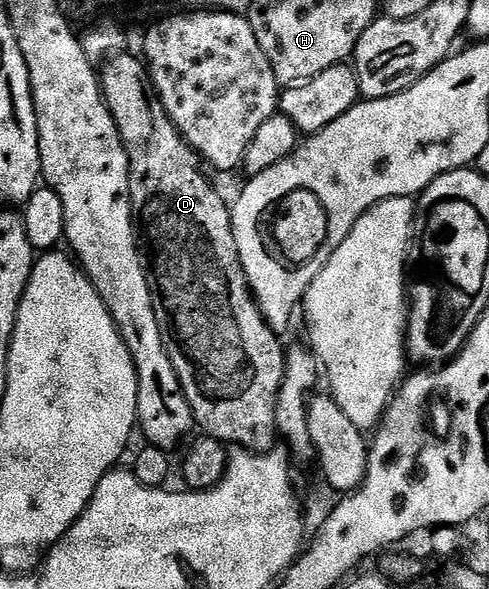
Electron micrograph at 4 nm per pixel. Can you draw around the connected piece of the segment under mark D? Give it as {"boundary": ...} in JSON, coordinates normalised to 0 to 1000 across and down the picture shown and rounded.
{"boundary":[[[258,85],[239,87],[217,95],[204,109],[204,141],[209,163],[217,170],[221,187],[241,216],[245,234],[258,250],[266,270],[266,348],[278,375],[278,399],[282,402],[282,430],[303,472],[303,492],[311,499],[311,526],[319,526],[319,547],[327,553],[327,574],[335,581],[335,594],[344,594],[344,608],[352,608],[352,621],[364,637],[372,667],[389,686],[397,705],[399,722],[419,739],[454,749],[464,757],[485,757],[505,767],[546,767],[564,754],[564,710],[560,708],[560,684],[577,654],[581,628],[585,626],[585,599],[581,584],[575,584],[571,565],[558,564],[550,550],[536,538],[526,514],[515,508],[511,484],[503,479],[503,467],[495,463],[495,448],[487,441],[483,404],[479,402],[479,377],[472,355],[454,341],[454,333],[421,307],[421,299],[403,285],[407,267],[395,251],[374,238],[370,228],[356,219],[356,211],[339,197],[339,188],[323,163],[305,141],[299,110],[280,93],[264,95]]]}

